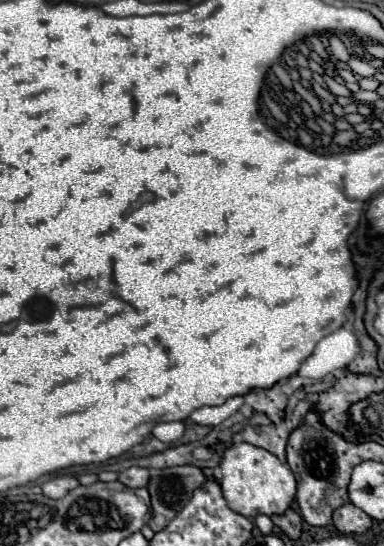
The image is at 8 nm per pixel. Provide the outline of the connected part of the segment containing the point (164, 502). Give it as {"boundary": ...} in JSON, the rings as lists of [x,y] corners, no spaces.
{"boundary":[[[195,465],[165,467],[155,471],[147,489],[151,493],[151,527],[163,529],[189,503],[193,491],[205,483],[205,473]]]}

